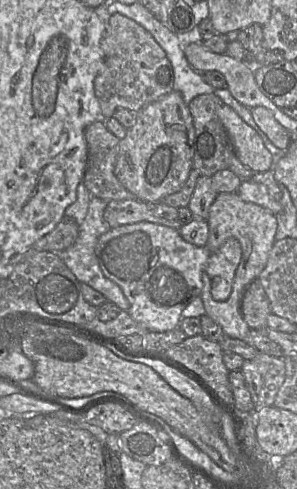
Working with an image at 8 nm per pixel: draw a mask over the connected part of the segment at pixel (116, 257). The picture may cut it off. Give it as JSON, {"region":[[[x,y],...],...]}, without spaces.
{"region":[[[139,222],[111,228],[99,238],[95,254],[104,276],[116,283],[129,301],[130,316],[149,331],[165,332],[179,327],[182,310],[200,296],[203,287],[201,276],[211,253],[206,246],[199,247],[185,241],[177,229]]]}

